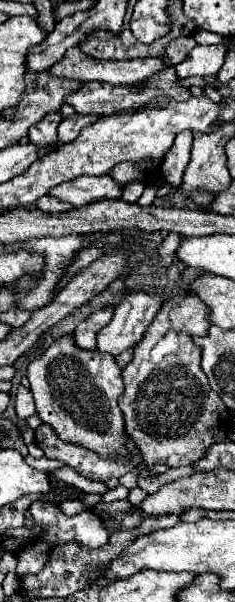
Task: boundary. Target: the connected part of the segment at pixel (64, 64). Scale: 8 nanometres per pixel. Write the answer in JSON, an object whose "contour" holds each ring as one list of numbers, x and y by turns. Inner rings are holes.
{"contour":[[77,46,69,48,65,56,49,68,51,76,57,78,69,78,81,84,87,82,107,82,107,84,133,84,145,80,145,76,151,76,153,72,161,70,165,64,159,58,143,58,143,60,97,60,91,56,85,56]]}

